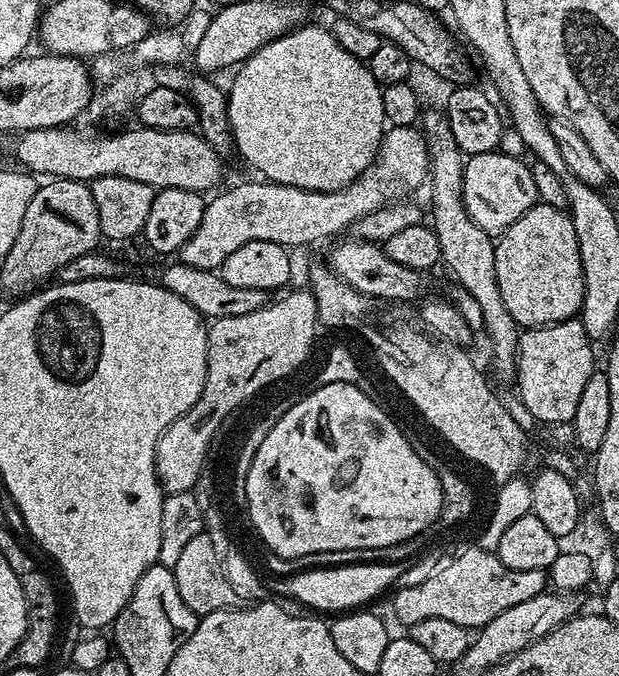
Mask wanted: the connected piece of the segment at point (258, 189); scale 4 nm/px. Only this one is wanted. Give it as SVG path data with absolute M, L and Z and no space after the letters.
M389 127L380 141L380 148L376 151L376 159L372 165L354 182L333 192L315 192L305 188L295 188L285 184L259 182L260 184L236 184L225 192L217 191L204 206L202 222L194 234L180 247L178 260L181 264L198 266L198 270L218 270L238 246L246 246L246 242L265 240L285 246L292 244L316 244L327 236L339 237L351 229L358 218L370 214L374 210L385 207L393 202L405 199L407 192L412 192L420 183L428 180L428 143L424 140L424 133L419 127L394 128Z

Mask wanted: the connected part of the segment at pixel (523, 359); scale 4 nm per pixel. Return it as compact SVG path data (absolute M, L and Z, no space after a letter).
M579 318L541 328L526 328L519 333L514 381L525 410L534 419L541 420L544 426L572 422L582 389L590 374L598 368L592 348L594 342L586 334Z

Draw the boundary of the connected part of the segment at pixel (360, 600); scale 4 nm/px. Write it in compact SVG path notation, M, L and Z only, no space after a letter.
M400 561L389 564L352 564L349 567L315 568L287 577L286 587L293 599L312 606L315 611L334 610L345 612L364 604L380 595L388 586L393 587L406 570L407 563Z

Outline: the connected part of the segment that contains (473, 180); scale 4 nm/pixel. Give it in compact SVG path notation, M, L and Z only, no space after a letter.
M499 150L474 154L464 161L462 198L466 214L470 214L470 218L474 218L474 222L489 234L499 234L514 226L526 210L538 203L534 177L529 165L524 162L521 157L508 156Z

